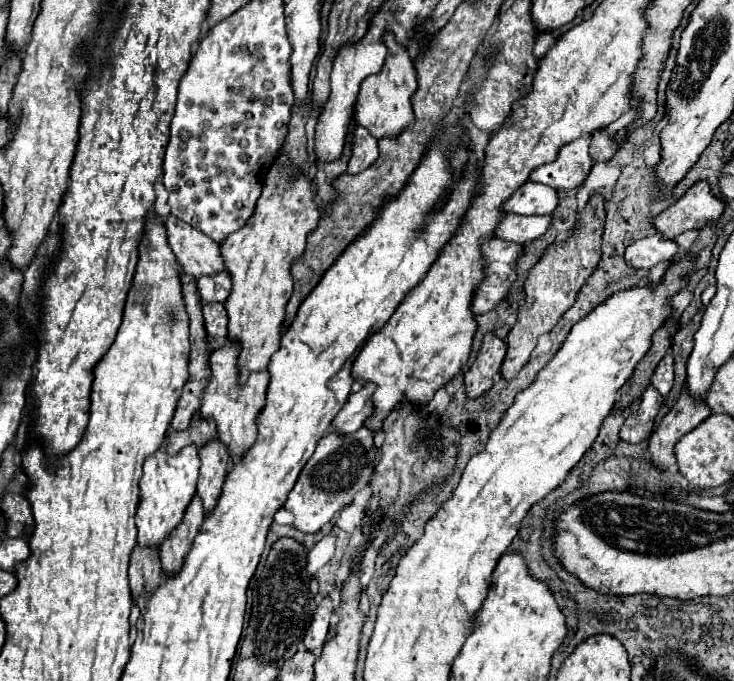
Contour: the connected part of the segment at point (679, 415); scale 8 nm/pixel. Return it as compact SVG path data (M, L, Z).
M686 388L682 390L682 396L678 398L676 406L662 418L654 434L650 436L650 464L658 470L668 470L676 464L674 458L674 444L680 436L694 430L706 416L710 414L710 408L706 404L694 402Z

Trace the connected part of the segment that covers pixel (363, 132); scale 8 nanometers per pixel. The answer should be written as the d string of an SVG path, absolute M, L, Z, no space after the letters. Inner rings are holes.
M356 124L356 128L350 132L352 142L352 156L348 160L348 174L358 174L364 168L368 168L378 158L378 140L370 136L366 128Z

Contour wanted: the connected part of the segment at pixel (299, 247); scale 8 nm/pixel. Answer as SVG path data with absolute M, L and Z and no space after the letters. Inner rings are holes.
M284 154L278 156L276 166L270 168L264 188L262 188L262 196L256 204L256 210L252 214L252 218L248 220L248 224L236 232L232 232L232 236L228 236L224 240L224 244L220 246L224 262L226 262L226 270L232 276L232 292L226 300L226 312L228 312L228 340L240 346L240 354L238 354L238 370L240 370L240 384L246 384L250 372L260 372L268 366L270 356L278 350L278 342L282 336L282 322L284 322L284 308L292 296L292 276L290 276L290 268L292 264L304 254L306 248L306 236L316 228L320 218L318 212L318 202L314 200L314 196L310 194L310 182L300 176L294 182L290 182L288 178L288 158Z

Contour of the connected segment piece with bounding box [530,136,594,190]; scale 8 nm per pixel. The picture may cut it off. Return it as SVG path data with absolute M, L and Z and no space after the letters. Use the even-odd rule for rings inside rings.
M582 136L570 144L566 144L558 158L550 164L536 168L530 180L548 184L556 190L570 190L578 188L592 170L592 156L590 156L590 136Z

